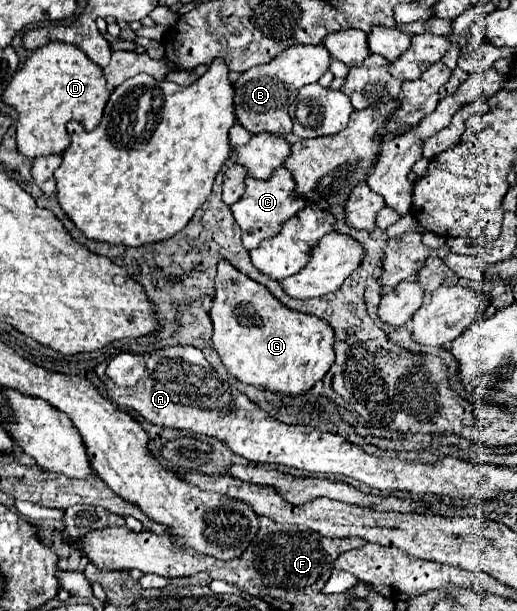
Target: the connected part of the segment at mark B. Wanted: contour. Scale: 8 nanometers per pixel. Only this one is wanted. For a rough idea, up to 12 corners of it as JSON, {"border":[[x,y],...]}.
{"border":[[296,44],[234,82],[238,122],[292,132],[290,104],[330,70],[324,44]]}

